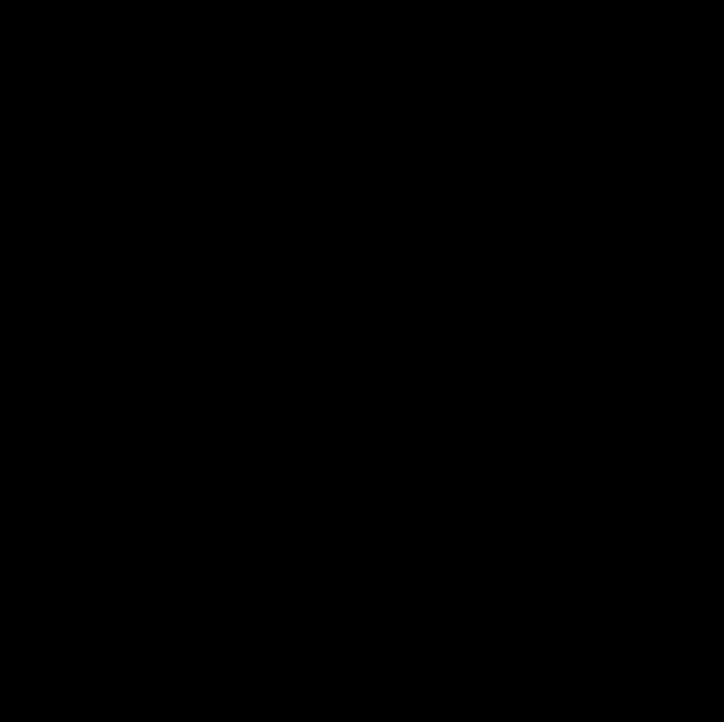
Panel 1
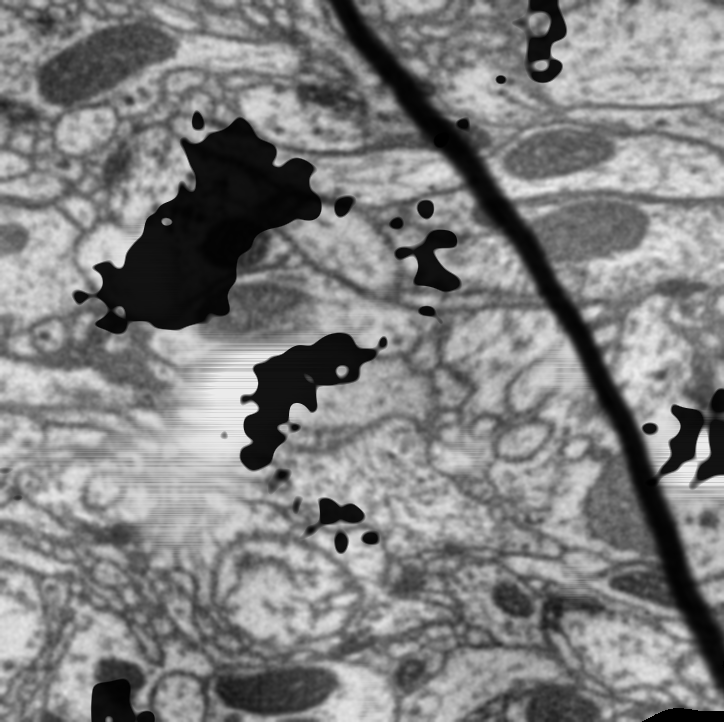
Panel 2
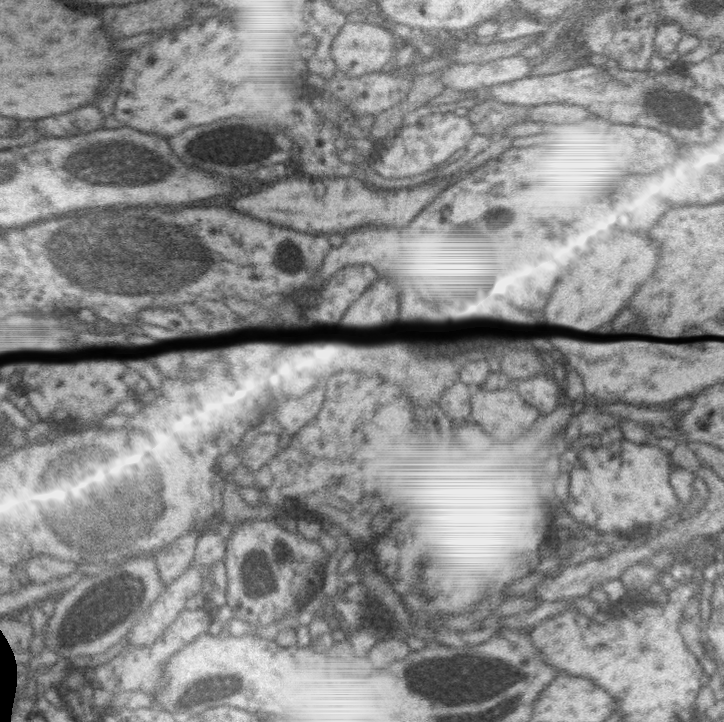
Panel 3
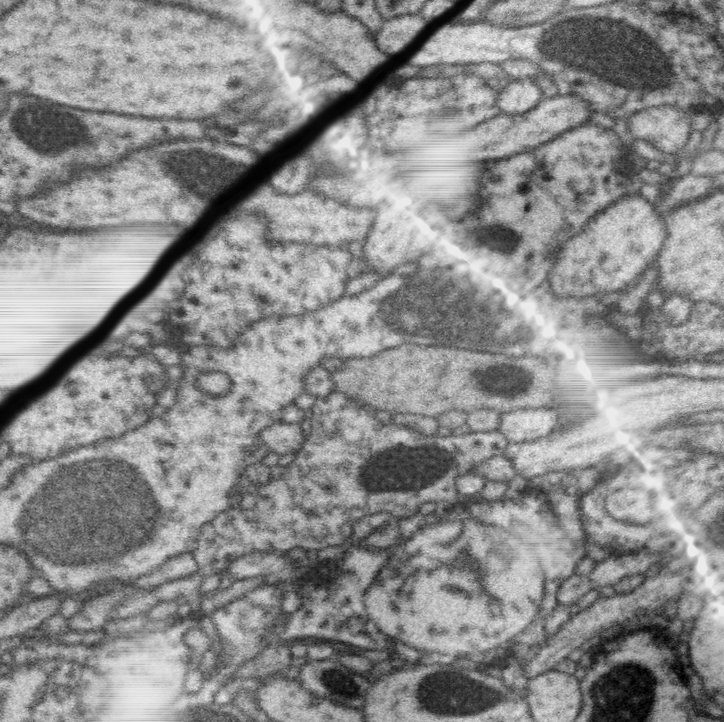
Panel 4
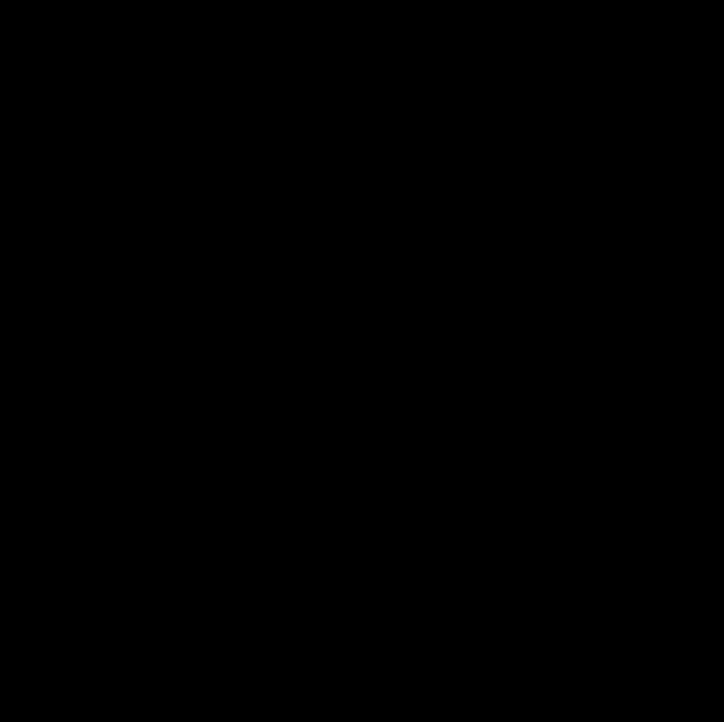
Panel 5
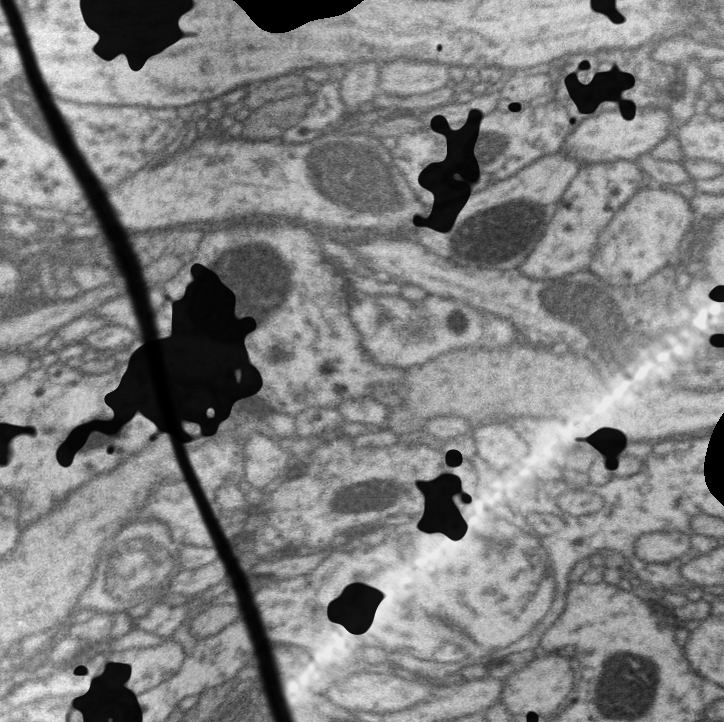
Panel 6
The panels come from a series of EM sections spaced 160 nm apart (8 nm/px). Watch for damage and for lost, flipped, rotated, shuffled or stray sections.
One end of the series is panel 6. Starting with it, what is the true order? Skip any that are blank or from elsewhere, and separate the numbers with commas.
6, 4, 2, 3

